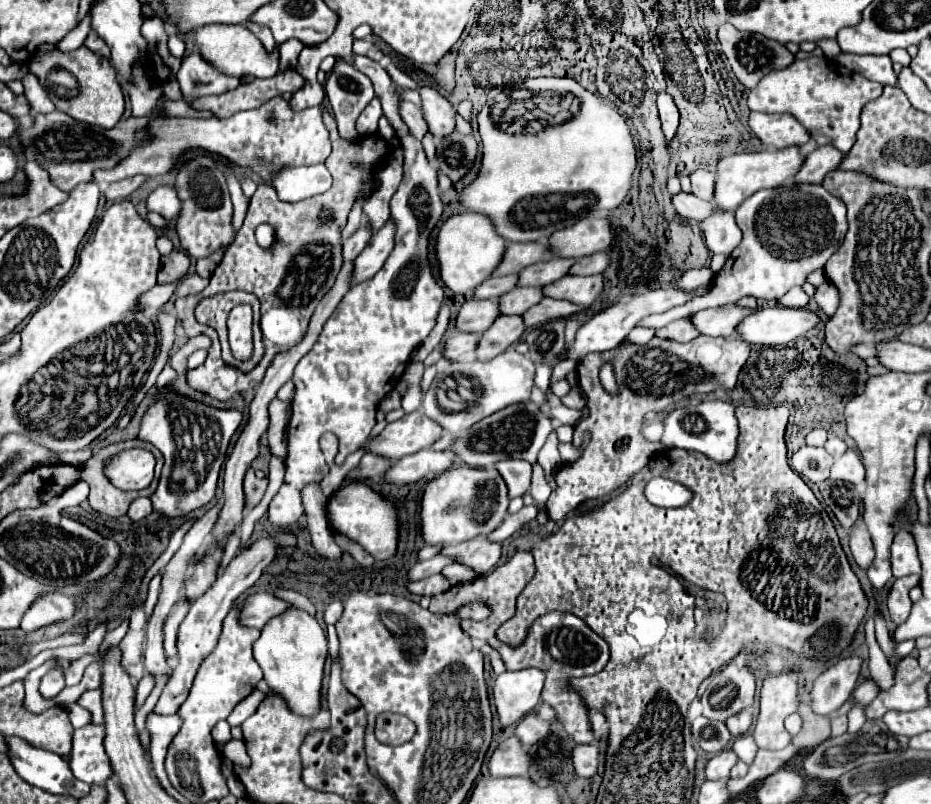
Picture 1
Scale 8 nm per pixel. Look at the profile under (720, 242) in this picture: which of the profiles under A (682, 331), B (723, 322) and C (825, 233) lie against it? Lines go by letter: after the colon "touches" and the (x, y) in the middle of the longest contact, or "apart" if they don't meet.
A: apart
B: apart
C: touches (740, 231)

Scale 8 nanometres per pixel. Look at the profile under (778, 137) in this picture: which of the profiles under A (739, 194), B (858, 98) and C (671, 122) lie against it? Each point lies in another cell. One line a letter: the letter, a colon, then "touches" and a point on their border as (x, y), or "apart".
A: touches (781, 148)
B: touches (783, 113)
C: apart

